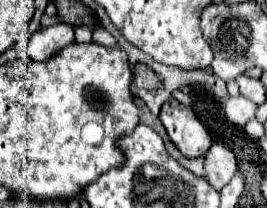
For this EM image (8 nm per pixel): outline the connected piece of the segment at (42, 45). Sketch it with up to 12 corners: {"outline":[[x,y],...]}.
{"outline":[[55,24],[33,34],[29,56],[49,60],[75,42],[73,26]]}

